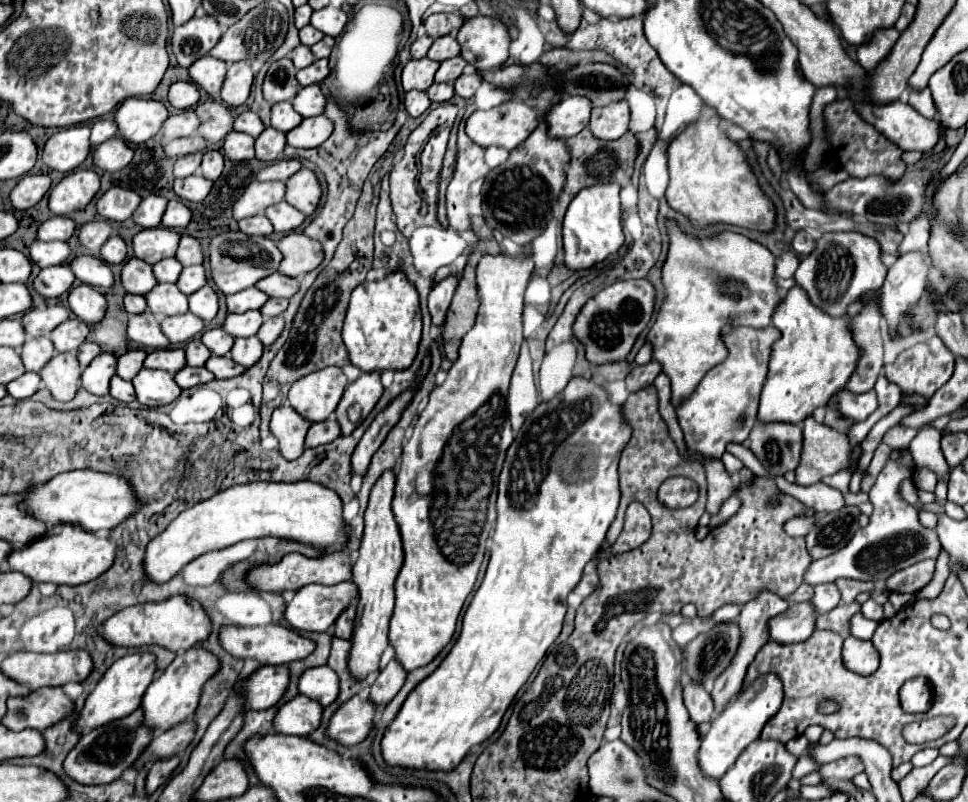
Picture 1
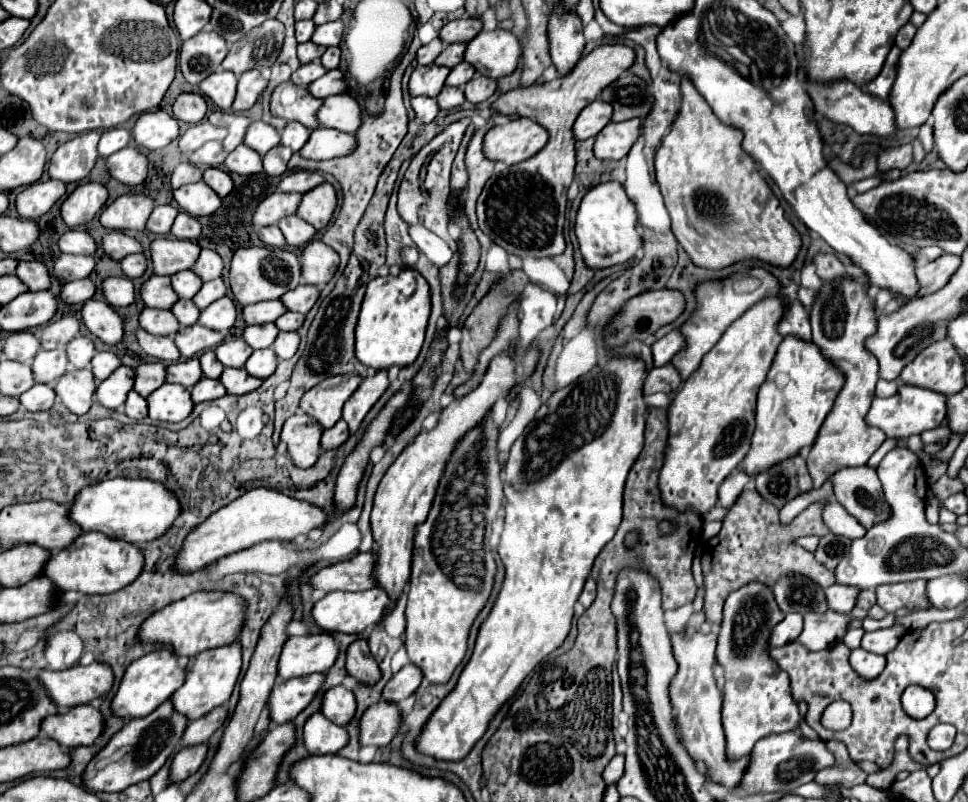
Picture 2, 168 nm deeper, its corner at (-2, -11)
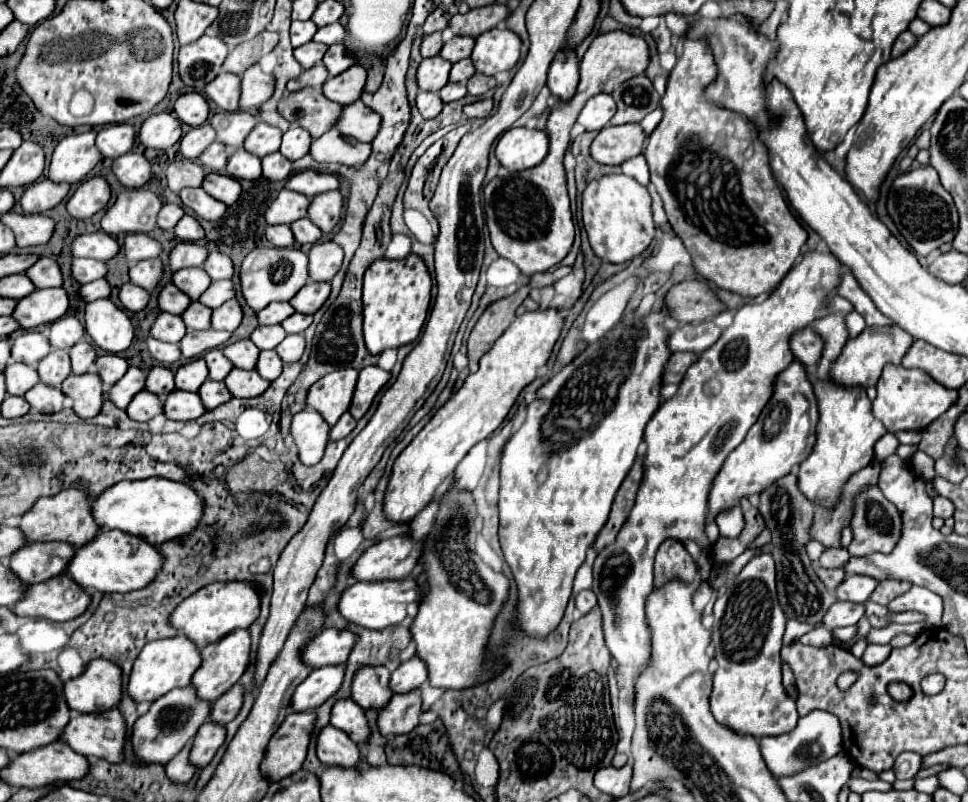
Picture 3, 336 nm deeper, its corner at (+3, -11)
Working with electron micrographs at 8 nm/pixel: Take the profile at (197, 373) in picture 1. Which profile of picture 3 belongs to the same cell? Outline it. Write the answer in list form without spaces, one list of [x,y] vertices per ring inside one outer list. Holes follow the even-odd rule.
[[[206,380],[204,384],[202,384],[202,388],[198,390],[198,396],[200,396],[200,400],[202,400],[202,404],[210,410],[210,408],[216,408],[216,406],[220,406],[220,404],[224,404],[224,402],[228,402],[232,396],[230,396],[230,392],[226,390],[226,386],[224,386],[224,382],[214,382],[214,380]]]

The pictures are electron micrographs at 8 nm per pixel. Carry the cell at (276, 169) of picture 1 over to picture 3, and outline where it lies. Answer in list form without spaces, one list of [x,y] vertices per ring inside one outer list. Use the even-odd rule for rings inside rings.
[[[302,170],[302,172],[296,172],[296,174],[288,176],[284,180],[284,188],[292,190],[292,192],[306,194],[308,198],[312,198],[314,194],[320,194],[320,192],[326,192],[326,190],[336,190],[338,180],[336,180],[336,176],[332,176],[328,172]]]

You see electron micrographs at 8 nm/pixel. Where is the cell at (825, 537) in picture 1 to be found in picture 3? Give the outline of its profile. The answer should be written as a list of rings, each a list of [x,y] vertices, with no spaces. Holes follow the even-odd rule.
[[[826,548],[818,562],[824,568],[842,568],[846,558],[850,558],[850,552],[846,548]]]

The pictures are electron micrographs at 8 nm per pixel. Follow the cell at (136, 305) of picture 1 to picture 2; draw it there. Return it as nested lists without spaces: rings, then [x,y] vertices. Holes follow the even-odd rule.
[[[145,308],[139,316],[139,324],[143,330],[155,334],[155,336],[171,336],[179,332],[179,320],[171,314],[171,310],[155,310]]]

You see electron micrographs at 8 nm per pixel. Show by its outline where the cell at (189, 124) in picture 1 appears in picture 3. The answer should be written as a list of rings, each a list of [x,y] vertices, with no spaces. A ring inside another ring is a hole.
[[[208,122],[198,128],[190,128],[188,134],[184,134],[180,140],[180,154],[188,160],[196,160],[198,154],[202,154],[202,150],[206,150],[206,146],[214,140],[216,140],[214,128]]]

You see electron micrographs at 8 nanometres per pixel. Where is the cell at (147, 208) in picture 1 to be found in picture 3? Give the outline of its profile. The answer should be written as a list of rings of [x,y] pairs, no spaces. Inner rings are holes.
[[[164,204],[162,210],[158,212],[156,224],[158,224],[158,228],[162,228],[162,230],[172,230],[182,216],[184,216],[184,210],[182,210],[180,206],[176,206],[176,204]]]

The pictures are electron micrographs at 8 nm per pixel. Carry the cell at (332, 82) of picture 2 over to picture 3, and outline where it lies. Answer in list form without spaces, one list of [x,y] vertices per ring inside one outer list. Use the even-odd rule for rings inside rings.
[[[350,66],[342,74],[328,78],[322,86],[322,94],[338,104],[350,104],[360,98],[364,82],[366,82],[366,70],[362,66]]]

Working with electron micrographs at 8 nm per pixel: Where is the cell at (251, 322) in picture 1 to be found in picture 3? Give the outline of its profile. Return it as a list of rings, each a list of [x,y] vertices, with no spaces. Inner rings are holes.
[[[258,326],[250,336],[250,340],[260,350],[274,350],[284,338],[286,338],[286,332],[282,330],[282,326]]]

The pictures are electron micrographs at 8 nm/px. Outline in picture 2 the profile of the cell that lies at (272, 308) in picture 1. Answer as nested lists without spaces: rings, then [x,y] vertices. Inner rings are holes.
[[[287,312],[287,314],[283,314],[275,324],[277,324],[279,330],[287,330],[287,332],[291,332],[291,330],[299,330],[299,328],[303,326],[303,322],[305,322],[305,314]]]

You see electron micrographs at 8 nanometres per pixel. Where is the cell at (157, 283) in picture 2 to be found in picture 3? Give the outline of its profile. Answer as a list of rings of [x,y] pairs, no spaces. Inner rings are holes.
[[[172,282],[164,284],[162,290],[158,292],[158,308],[170,314],[182,314],[182,310],[186,310],[190,302],[192,300],[186,294],[182,294]]]

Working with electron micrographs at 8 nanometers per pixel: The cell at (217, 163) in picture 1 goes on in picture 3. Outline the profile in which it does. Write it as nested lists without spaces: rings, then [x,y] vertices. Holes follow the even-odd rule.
[[[208,172],[204,182],[202,182],[202,188],[216,200],[224,202],[226,206],[234,204],[240,196],[240,184],[236,178],[230,178],[226,174],[220,174],[220,172]]]

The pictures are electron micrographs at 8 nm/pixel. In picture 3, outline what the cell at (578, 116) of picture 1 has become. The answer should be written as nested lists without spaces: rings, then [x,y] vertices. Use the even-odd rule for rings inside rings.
[[[598,94],[586,102],[578,116],[578,124],[584,126],[584,130],[602,130],[610,118],[614,116],[614,100],[610,94]]]

